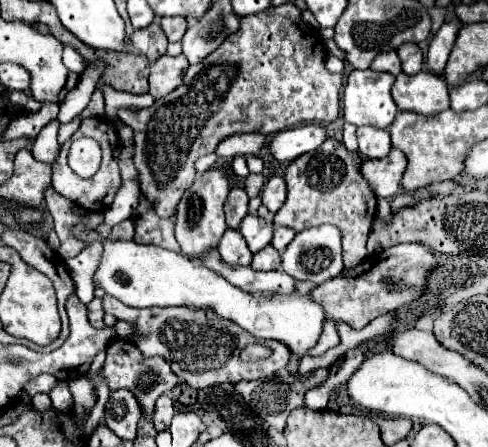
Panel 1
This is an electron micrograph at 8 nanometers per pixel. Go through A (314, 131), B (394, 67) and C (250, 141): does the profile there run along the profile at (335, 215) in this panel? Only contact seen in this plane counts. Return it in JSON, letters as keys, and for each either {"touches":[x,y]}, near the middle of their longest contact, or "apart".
{"A":{"touches":[307,153]},"B":"apart","C":"apart"}

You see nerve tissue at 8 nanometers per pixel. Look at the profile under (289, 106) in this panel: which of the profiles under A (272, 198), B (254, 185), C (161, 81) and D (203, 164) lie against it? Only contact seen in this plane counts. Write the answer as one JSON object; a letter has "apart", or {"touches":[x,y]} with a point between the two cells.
{"A":"apart","B":"apart","C":{"touches":[177,87]},"D":{"touches":[197,159]}}

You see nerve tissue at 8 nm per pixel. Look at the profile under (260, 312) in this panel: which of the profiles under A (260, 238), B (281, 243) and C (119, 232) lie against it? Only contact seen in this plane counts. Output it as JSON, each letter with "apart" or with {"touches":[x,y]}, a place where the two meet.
{"A":"apart","B":"apart","C":{"touches":[119,239]}}

